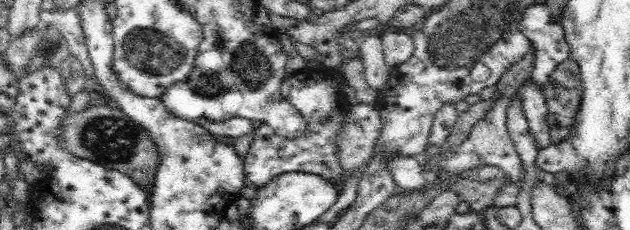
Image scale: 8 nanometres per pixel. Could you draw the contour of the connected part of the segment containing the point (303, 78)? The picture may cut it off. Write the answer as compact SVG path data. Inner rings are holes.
M308 66L287 75L281 85L281 94L306 120L306 129L300 137L282 137L266 123L255 129L253 143L243 160L246 183L250 186L266 185L273 177L288 172L315 173L334 182L343 179L344 170L337 160L337 135L343 128L349 111L344 90L344 79L339 70L330 67Z

